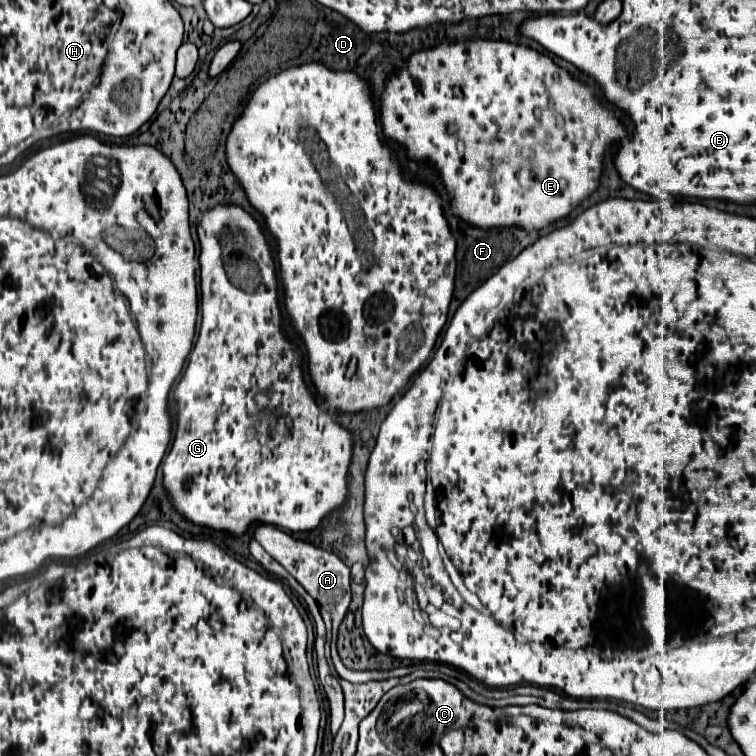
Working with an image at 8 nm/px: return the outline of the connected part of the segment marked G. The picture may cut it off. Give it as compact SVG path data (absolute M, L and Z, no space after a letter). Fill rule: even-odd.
M216 205L200 217L198 239L202 241L202 327L188 367L174 389L178 415L174 439L162 465L164 487L174 507L196 525L232 535L246 533L252 523L310 531L346 503L352 435L320 409L304 385L304 354L295 341L284 337L280 327L285 320L278 307L277 264L262 225L238 205ZM208 325L224 327L214 345L208 345Z

